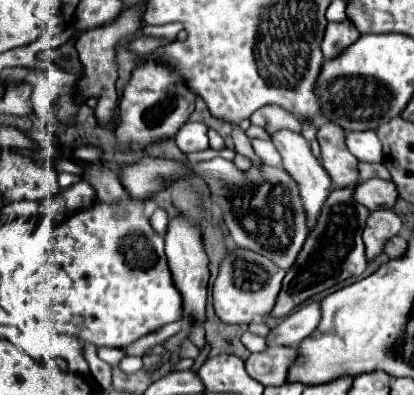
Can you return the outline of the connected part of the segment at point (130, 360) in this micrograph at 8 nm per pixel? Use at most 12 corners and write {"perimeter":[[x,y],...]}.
{"perimeter":[[126,356],[120,362],[124,372],[142,370],[144,362],[140,356]]}

